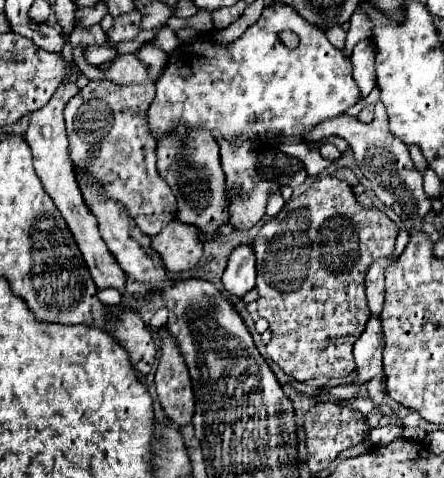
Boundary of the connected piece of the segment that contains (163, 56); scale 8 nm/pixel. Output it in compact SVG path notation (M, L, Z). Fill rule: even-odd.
M147 45L145 49L141 49L137 53L137 57L149 67L153 81L155 81L155 77L159 77L159 69L163 69L163 61L167 61L167 53L161 51L159 47L153 47L153 45Z

